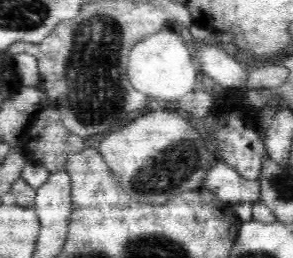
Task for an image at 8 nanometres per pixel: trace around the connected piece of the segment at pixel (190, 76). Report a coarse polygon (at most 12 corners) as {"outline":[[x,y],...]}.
{"outline":[[169,24],[129,52],[134,89],[178,100],[199,70]]}

